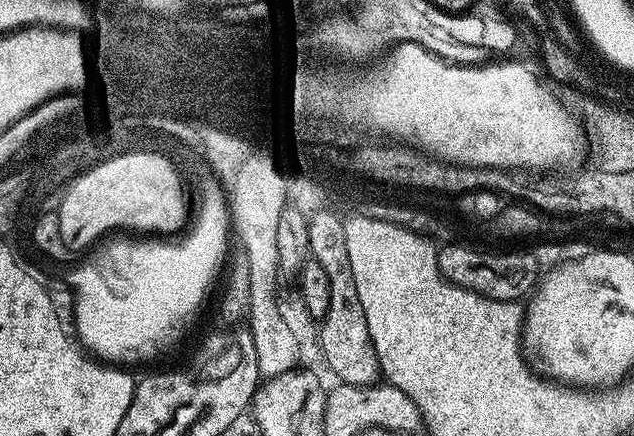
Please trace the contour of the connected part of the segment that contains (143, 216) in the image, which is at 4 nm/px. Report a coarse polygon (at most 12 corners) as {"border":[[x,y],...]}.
{"border":[[154,155],[98,167],[68,189],[62,235],[183,230],[178,167]]}

